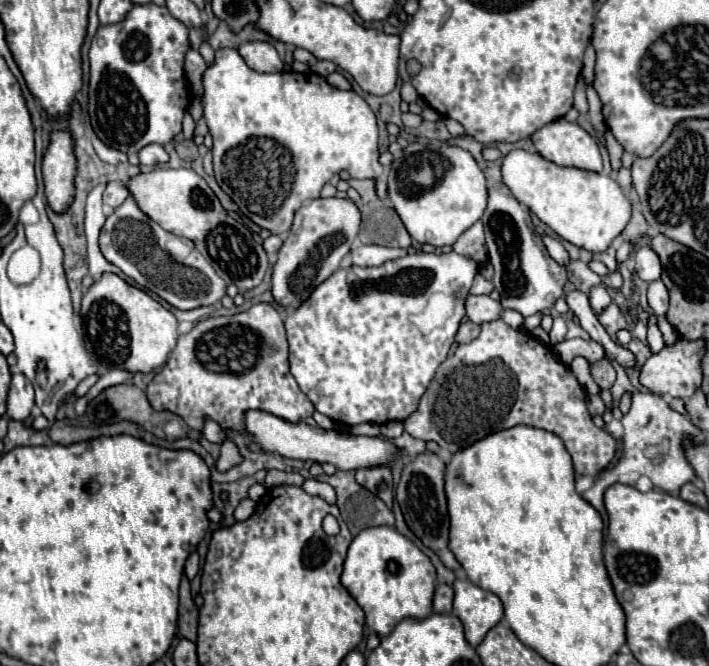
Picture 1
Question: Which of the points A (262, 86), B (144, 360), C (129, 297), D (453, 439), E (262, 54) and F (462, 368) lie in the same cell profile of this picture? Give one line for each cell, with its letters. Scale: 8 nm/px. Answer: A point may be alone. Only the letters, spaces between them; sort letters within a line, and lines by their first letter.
A
B C
D F
E

